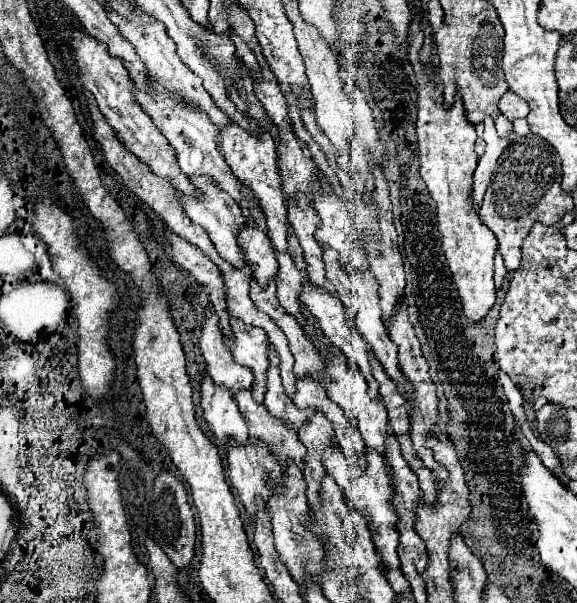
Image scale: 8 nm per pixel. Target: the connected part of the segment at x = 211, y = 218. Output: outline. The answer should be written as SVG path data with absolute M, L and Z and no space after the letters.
M190 175L190 181L192 181L200 191L204 191L204 199L194 199L194 197L182 195L186 215L188 215L196 225L200 225L204 231L208 231L208 235L210 235L214 247L218 249L218 253L222 255L222 259L226 259L228 263L232 263L236 269L244 269L244 267L246 267L246 259L244 259L242 247L240 247L240 243L238 243L238 235L240 235L242 229L246 227L246 217L244 217L242 211L238 209L238 203L236 203L234 199L230 199L230 195L226 195L226 191L218 191L218 187L214 187L214 181L212 181L212 179Z

